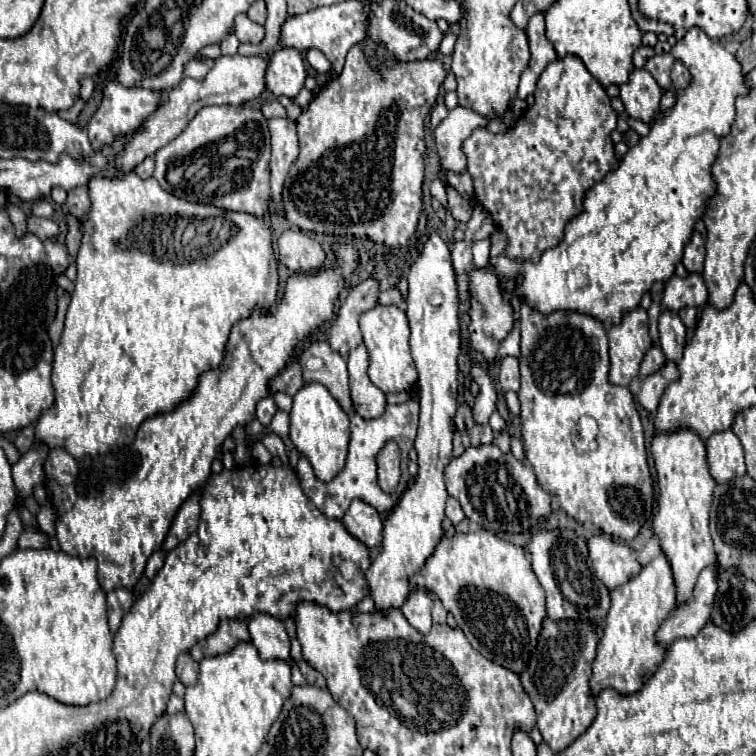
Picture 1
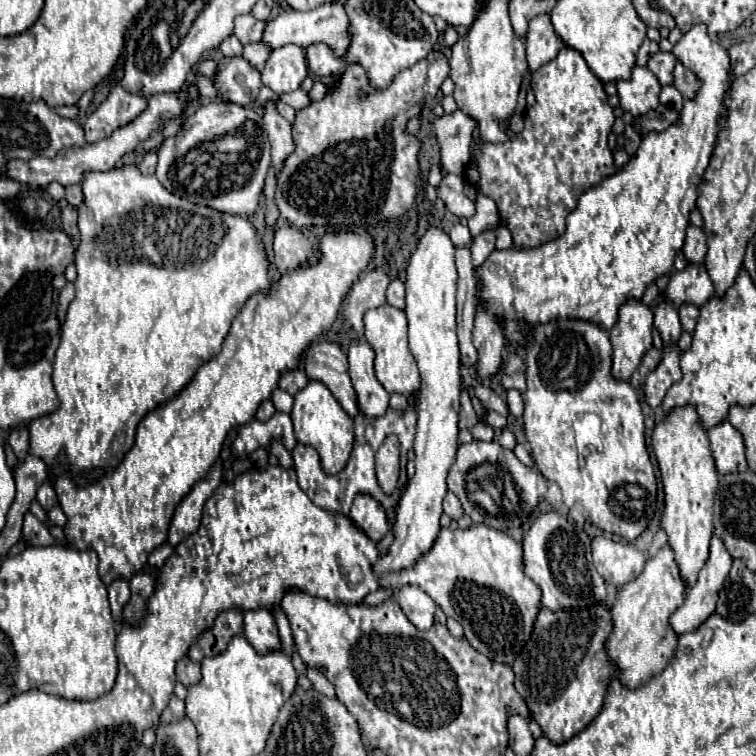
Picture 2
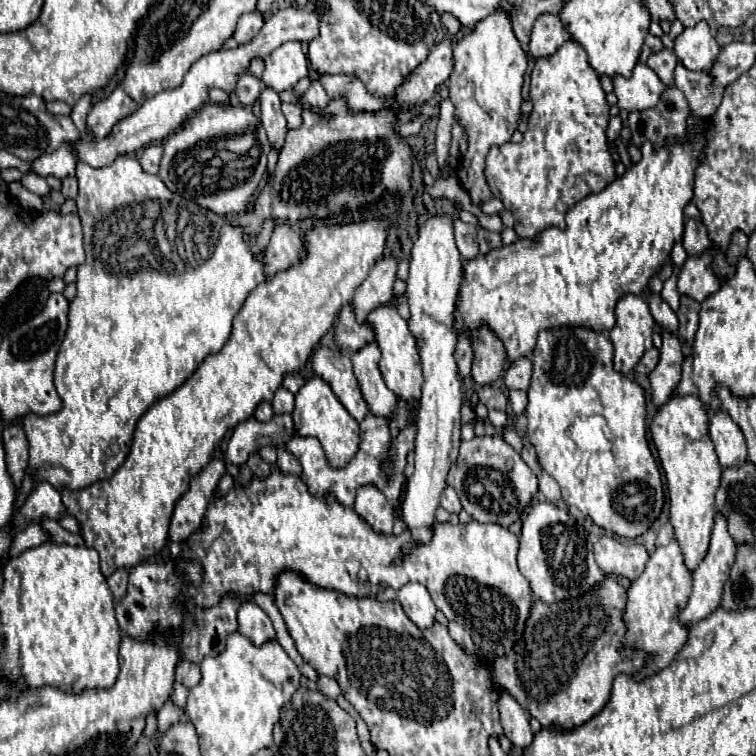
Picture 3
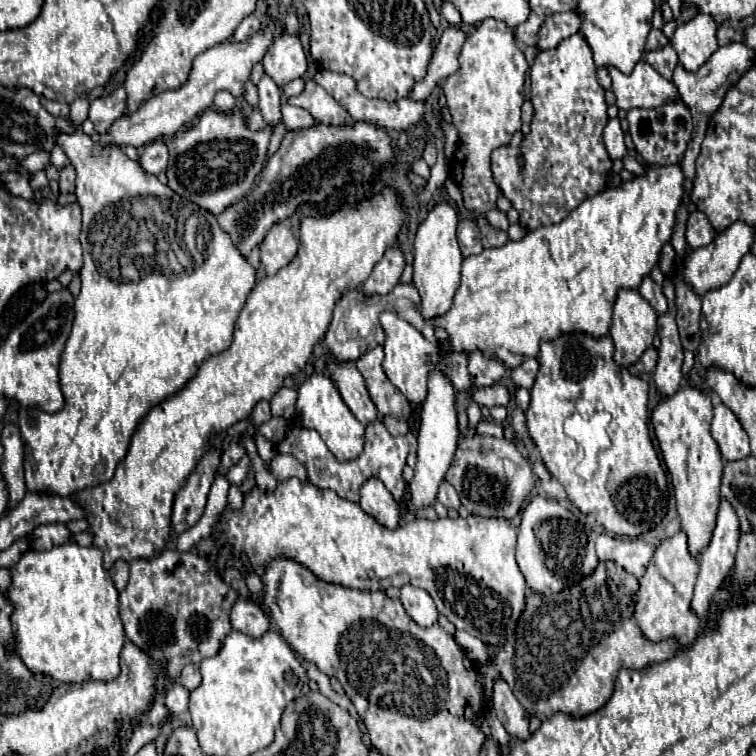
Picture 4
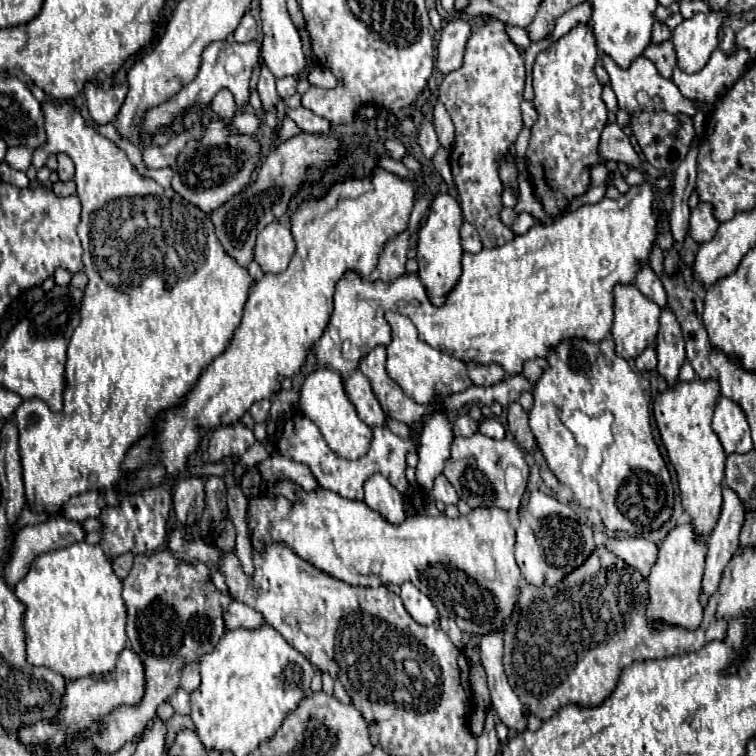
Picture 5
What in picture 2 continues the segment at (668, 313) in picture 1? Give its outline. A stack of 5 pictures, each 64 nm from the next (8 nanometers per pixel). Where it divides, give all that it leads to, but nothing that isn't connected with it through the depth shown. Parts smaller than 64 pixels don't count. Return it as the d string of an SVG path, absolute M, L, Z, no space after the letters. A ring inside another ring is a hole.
M660 302L654 306L654 326L660 330L662 334L662 340L666 344L672 344L672 342L678 342L680 334L682 334L682 326L680 326L680 320L678 320L678 312L672 304L666 304L666 302Z

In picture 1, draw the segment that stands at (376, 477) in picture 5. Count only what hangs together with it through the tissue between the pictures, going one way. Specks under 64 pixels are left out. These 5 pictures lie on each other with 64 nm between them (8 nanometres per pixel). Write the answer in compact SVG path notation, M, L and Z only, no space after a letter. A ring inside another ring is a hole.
M354 500L342 520L348 532L358 540L362 540L366 546L374 548L382 544L382 530L384 530L382 516L376 512L376 508L364 504L364 500Z

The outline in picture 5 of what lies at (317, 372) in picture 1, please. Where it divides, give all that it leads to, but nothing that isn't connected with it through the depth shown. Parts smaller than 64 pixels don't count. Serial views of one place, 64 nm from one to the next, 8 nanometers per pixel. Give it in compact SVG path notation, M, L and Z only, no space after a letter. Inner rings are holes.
M356 370L352 376L344 380L346 392L358 412L358 416L368 424L368 426L386 426L388 414L382 410L378 398L374 396L374 390L368 382L368 378Z

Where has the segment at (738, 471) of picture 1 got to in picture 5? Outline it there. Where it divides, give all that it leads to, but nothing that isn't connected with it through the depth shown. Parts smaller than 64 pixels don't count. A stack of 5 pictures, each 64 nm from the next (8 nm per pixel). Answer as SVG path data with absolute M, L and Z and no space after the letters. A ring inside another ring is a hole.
M720 396L712 418L712 428L718 434L726 454L744 454L752 450L752 436L746 414L734 400Z

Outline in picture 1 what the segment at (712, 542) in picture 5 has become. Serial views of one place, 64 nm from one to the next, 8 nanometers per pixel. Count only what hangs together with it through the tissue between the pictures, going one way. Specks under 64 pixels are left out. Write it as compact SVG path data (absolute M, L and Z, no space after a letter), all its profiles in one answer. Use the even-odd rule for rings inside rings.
M716 562L712 568L704 568L694 586L694 594L688 602L678 606L656 632L656 640L664 646L670 646L678 638L692 638L704 628L708 616L712 612L712 600L718 590L718 574L720 564Z

